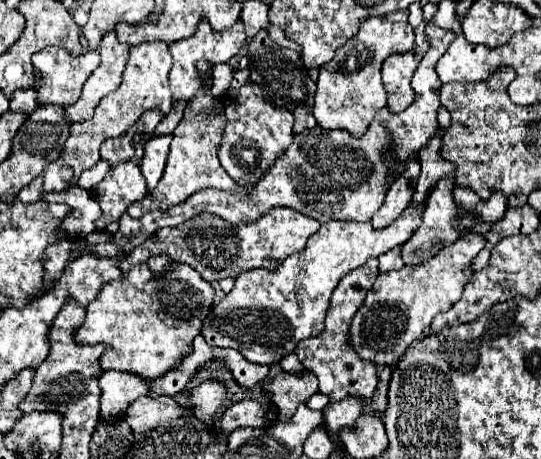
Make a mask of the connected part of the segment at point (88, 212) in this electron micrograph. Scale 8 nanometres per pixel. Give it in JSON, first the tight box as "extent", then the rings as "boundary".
{"extent":[44,185,100,237],"boundary":[[[74,185],[68,191],[45,193],[44,199],[54,203],[66,203],[72,207],[74,213],[68,215],[68,219],[64,221],[64,231],[68,235],[84,237],[96,229],[94,223],[100,215],[100,207],[90,199],[90,195],[84,189]]]}

